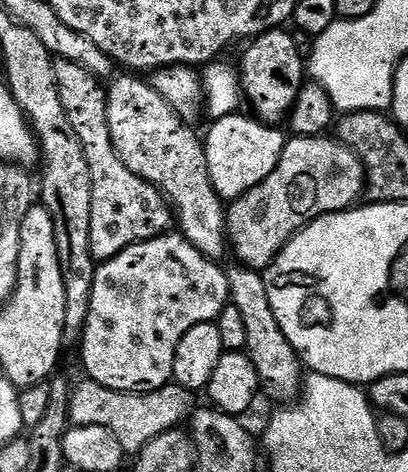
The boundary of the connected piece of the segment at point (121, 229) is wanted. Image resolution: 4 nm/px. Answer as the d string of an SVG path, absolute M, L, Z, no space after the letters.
M62 58L55 61L55 84L59 84L59 96L71 128L75 128L75 136L79 136L83 144L87 168L91 168L91 252L94 259L98 263L108 262L136 242L160 238L174 225L175 215L161 191L135 176L115 152L107 118L106 87L94 74L79 68L79 64Z

